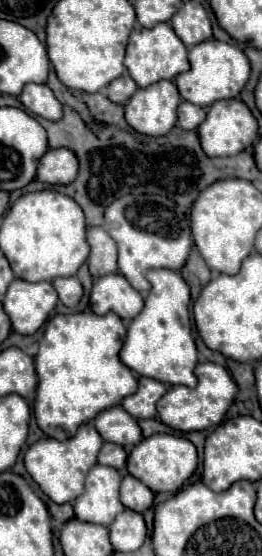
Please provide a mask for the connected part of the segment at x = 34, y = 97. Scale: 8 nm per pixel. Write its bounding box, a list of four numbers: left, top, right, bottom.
[19,84,63,120]

